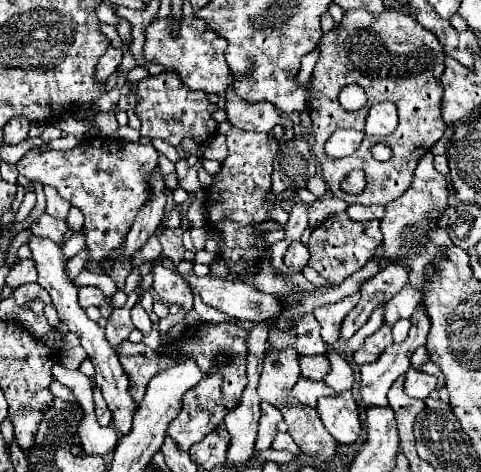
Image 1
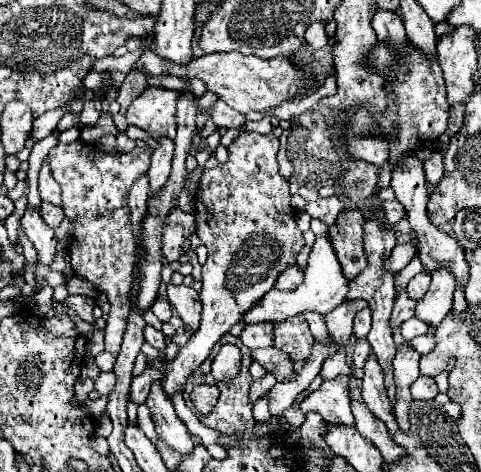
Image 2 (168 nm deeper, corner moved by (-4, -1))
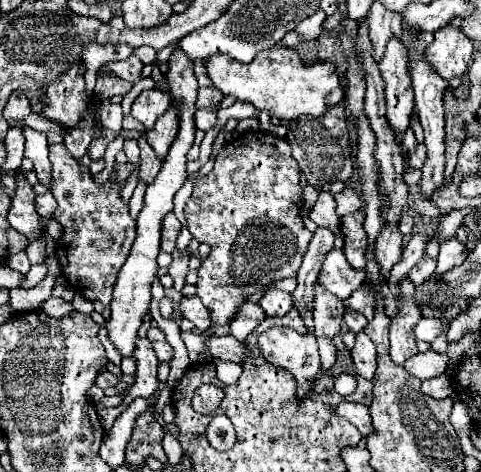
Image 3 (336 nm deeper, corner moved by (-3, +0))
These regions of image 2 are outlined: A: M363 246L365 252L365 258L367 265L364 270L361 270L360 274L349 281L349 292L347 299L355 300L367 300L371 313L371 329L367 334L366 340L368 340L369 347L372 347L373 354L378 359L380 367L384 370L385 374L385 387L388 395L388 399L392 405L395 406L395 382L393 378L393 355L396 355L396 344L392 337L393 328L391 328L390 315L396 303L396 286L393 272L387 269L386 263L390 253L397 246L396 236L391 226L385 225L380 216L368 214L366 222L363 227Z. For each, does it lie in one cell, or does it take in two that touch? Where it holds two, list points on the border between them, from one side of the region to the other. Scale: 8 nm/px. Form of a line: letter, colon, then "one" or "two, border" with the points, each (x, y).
A: one

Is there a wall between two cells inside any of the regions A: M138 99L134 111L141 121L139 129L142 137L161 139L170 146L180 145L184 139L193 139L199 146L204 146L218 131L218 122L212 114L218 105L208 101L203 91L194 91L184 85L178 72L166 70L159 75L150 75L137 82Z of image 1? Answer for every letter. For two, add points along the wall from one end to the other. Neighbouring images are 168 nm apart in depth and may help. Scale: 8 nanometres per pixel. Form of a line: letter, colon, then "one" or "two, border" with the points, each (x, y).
A: one

